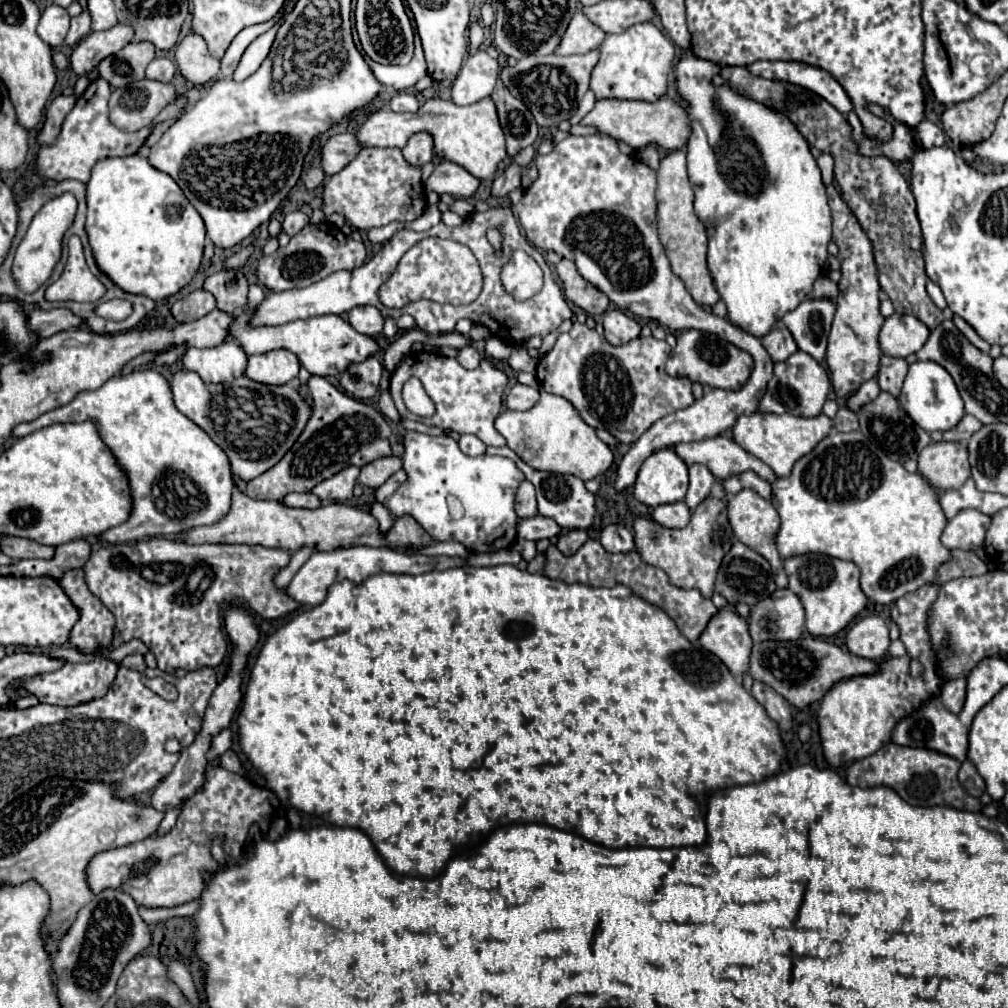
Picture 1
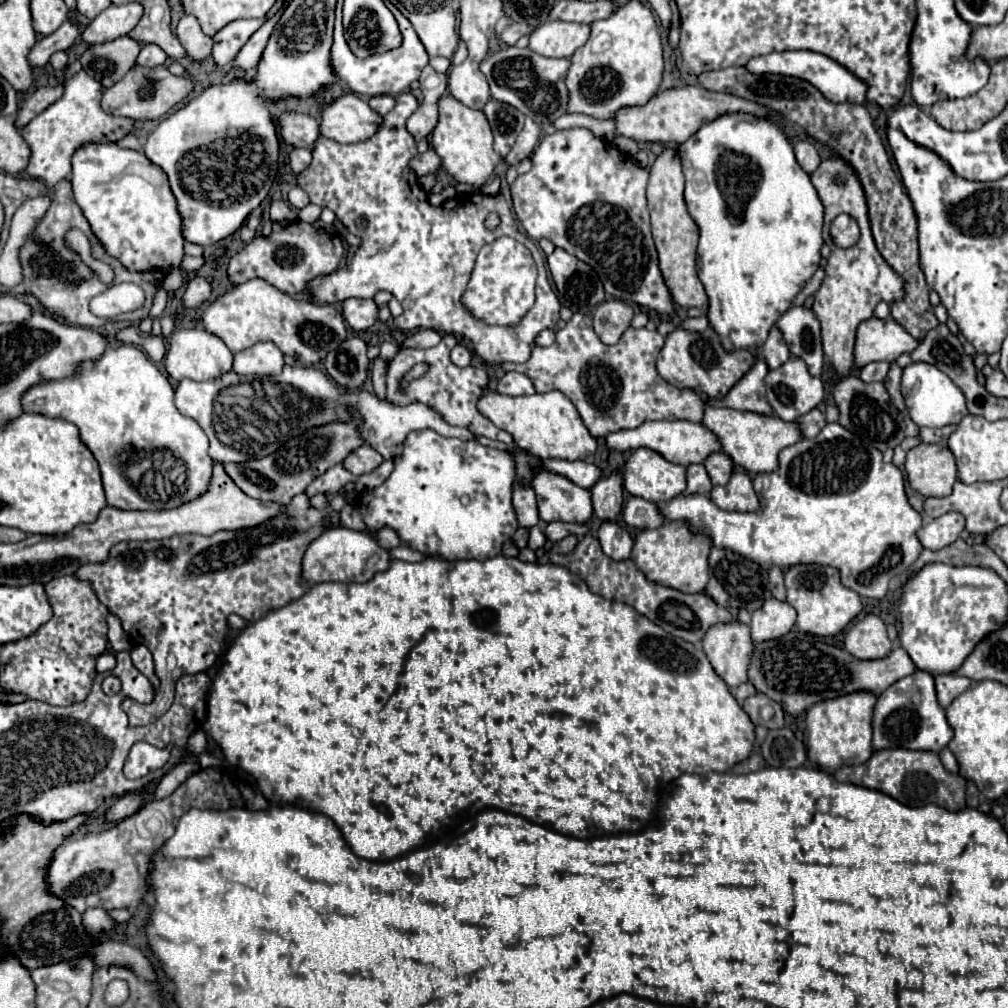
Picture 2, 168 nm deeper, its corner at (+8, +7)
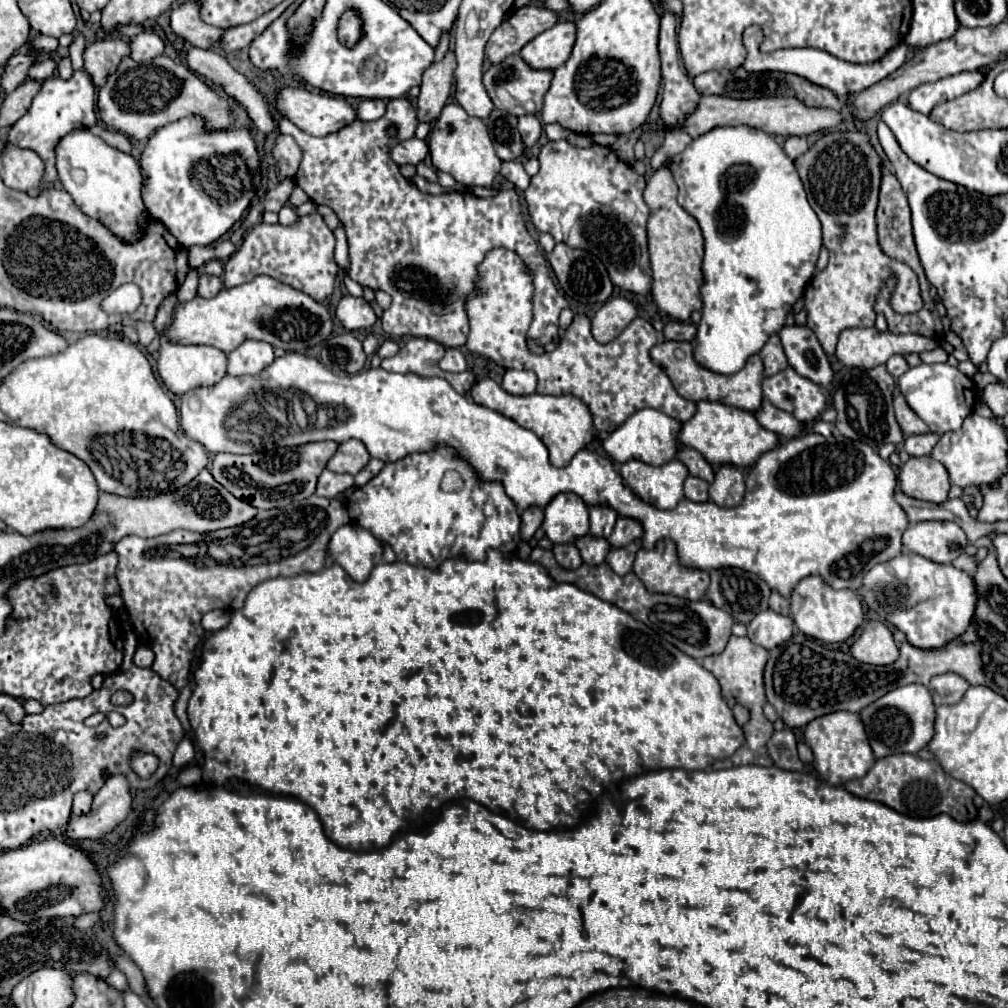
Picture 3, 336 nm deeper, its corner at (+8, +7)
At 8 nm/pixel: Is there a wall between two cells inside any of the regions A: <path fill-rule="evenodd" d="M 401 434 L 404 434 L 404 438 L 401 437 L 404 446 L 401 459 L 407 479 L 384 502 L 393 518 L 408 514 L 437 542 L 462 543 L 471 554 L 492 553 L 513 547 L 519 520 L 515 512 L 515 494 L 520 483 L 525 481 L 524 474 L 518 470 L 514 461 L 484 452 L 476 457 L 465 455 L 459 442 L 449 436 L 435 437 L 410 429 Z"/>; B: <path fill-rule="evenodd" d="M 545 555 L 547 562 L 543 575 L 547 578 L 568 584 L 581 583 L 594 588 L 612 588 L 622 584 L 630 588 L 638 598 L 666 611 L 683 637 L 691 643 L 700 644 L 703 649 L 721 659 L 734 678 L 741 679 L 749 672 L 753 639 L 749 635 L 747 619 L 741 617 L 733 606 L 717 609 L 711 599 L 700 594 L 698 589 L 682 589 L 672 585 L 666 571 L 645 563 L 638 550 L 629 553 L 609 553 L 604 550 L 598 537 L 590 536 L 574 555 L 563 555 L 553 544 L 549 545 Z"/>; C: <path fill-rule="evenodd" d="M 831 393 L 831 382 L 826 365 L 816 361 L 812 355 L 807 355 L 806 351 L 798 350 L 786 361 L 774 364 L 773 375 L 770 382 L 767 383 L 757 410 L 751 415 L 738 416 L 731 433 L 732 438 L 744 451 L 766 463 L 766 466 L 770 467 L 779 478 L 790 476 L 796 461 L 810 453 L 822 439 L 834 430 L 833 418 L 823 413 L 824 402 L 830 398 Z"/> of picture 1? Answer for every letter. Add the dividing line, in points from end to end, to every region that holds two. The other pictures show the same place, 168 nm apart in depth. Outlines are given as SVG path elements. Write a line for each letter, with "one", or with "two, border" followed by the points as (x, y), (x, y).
A: one
B: two, border (718, 609), (705, 624), (704, 629), (697, 638), (698, 642)
C: two, border (757, 410), (787, 413), (795, 416), (814, 416), (820, 412), (822, 413)

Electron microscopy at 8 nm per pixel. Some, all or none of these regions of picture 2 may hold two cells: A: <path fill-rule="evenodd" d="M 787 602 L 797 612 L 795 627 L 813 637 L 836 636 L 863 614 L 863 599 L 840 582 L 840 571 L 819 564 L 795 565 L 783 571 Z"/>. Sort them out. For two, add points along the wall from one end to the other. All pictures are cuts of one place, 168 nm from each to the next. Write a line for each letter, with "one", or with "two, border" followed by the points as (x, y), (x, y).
A: one

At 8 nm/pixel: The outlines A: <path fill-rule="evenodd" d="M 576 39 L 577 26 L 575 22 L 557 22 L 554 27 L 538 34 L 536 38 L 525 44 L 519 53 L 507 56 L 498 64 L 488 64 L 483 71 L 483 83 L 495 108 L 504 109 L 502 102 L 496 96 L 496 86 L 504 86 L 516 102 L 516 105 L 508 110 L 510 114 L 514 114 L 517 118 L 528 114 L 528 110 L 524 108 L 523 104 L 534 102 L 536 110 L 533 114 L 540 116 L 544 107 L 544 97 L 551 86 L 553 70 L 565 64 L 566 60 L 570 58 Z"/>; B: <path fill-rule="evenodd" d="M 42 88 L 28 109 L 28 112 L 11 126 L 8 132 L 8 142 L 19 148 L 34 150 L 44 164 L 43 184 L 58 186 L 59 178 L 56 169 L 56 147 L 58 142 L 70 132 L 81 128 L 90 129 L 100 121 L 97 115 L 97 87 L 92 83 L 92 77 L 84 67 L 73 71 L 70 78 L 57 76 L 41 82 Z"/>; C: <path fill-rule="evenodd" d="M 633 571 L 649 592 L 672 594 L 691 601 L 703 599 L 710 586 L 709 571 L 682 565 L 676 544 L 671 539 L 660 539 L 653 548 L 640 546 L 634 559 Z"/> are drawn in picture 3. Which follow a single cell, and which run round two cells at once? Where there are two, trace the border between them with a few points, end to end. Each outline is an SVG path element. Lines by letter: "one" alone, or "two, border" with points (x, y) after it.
A: two, border (519, 52), (519, 55), (533, 67), (537, 69), (550, 69), (552, 71)
B: one
C: one

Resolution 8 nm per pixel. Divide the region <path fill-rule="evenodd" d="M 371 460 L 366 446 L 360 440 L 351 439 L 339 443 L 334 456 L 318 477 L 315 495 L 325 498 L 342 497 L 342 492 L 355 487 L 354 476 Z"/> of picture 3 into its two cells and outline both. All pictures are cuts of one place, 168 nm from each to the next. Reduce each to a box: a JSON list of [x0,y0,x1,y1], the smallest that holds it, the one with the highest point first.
[[325,439,370,476],[315,469,355,498]]

